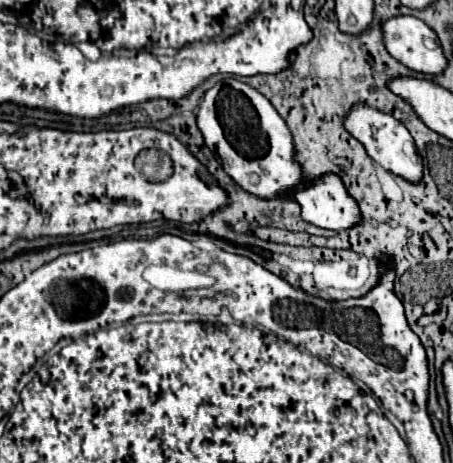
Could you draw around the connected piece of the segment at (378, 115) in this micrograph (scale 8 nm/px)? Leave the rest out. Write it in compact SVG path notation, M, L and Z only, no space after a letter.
M354 104L354 108L350 108L350 112L344 116L342 120L344 128L358 140L364 144L368 156L382 166L384 170L402 176L410 182L418 182L422 176L422 162L420 156L416 156L416 146L414 146L414 138L410 136L410 132L406 130L406 126L402 122L398 122L396 118L392 118L386 112L380 112L376 108L370 108L368 104Z

